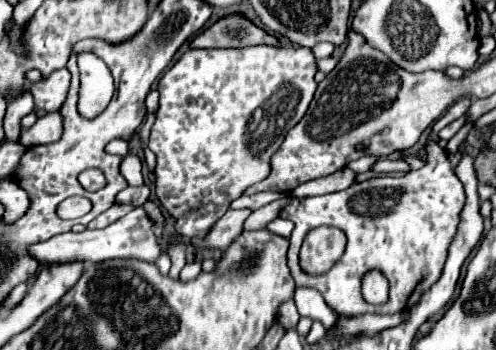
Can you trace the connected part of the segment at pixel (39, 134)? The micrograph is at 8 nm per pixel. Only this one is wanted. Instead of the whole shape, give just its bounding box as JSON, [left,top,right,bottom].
[20,111,64,147]

